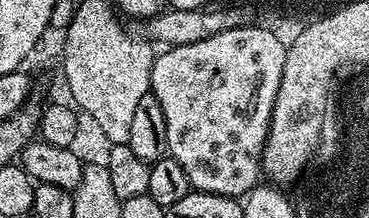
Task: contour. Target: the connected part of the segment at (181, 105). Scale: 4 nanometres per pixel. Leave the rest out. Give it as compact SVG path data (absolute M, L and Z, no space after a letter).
M256 26L233 28L230 31L219 32L218 35L210 36L209 39L198 40L197 43L182 44L181 46L169 46L163 52L157 53L152 59L152 85L150 92L162 104L162 116L166 116L166 140L168 141L168 154L178 164L188 177L189 187L193 191L201 190L207 194L217 194L227 198L243 199L251 190L258 185L262 178L262 159L264 157L264 145L272 119L274 100L278 96L278 88L282 84L282 72L286 64L287 49L271 32Z

